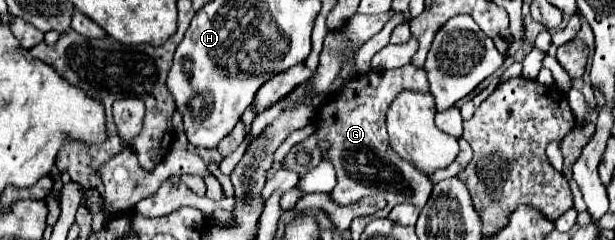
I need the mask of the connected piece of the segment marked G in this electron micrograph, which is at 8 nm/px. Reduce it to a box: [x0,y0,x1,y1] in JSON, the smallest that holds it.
[301,64,431,216]

